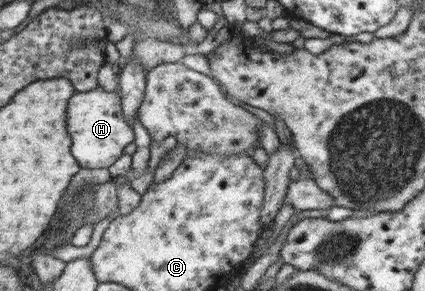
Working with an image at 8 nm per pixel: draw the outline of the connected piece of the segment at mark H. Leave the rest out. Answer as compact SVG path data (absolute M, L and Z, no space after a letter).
M101 86L84 93L74 93L68 102L68 128L72 132L72 156L80 162L80 168L108 168L122 154L126 144L133 141L132 126L123 117L122 94L106 92Z

